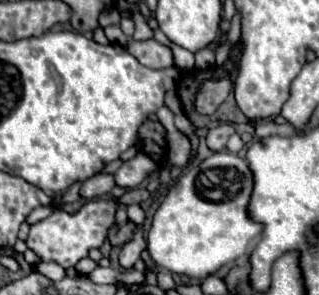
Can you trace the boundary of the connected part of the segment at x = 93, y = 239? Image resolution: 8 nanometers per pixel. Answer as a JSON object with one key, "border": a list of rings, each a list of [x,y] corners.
{"border":[[[117,198],[89,200],[75,214],[55,210],[49,218],[31,226],[27,248],[31,248],[41,258],[41,262],[55,262],[63,268],[75,266],[79,260],[89,256],[89,250],[101,248],[101,244],[107,240],[107,232],[115,224],[115,210],[117,210]]]}

